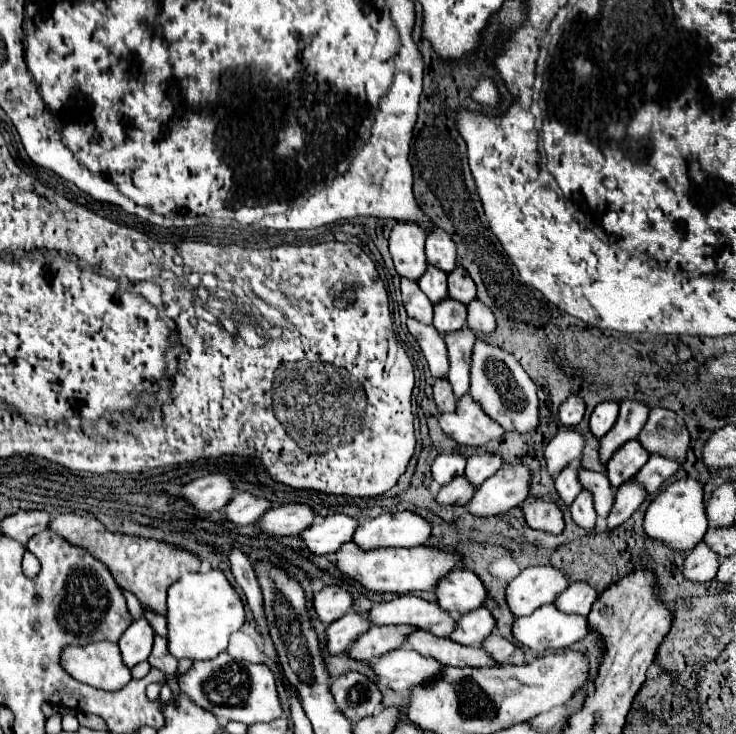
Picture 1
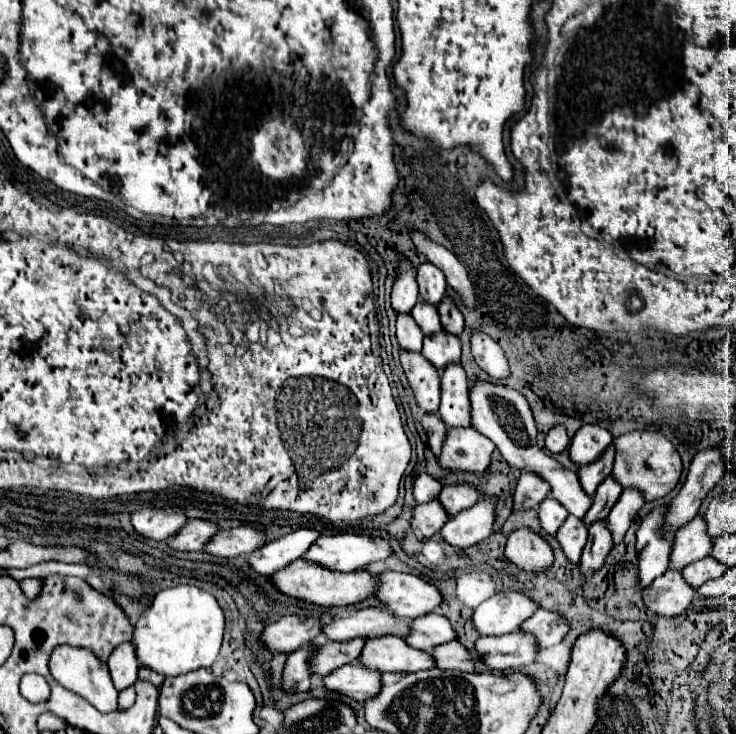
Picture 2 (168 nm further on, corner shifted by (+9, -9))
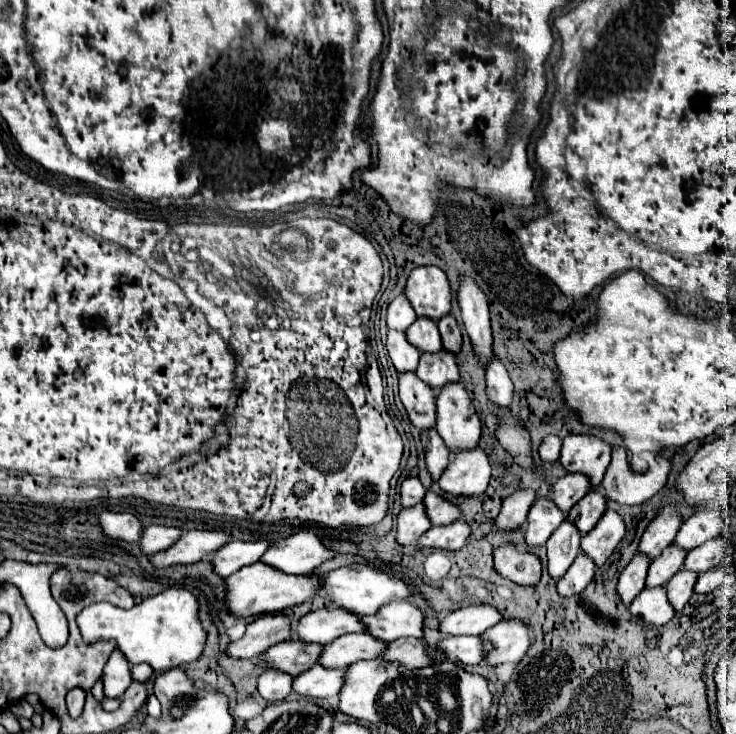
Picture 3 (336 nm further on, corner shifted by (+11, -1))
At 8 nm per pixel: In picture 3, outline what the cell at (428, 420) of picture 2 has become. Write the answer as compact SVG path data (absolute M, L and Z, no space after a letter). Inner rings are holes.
M428 430L428 434L420 434L420 440L422 440L422 446L424 446L428 472L430 472L432 480L438 482L438 478L442 476L442 472L446 470L446 466L450 462L448 448L442 444L442 440L438 438L438 434L434 430Z

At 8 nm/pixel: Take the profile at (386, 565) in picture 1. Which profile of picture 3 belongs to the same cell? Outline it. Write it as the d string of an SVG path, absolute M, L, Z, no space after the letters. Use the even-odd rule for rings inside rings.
M262 562L244 566L224 578L226 584L226 594L224 594L224 604L230 614L234 616L258 616L258 614L268 614L268 612L280 612L284 608L296 606L312 596L316 596L316 576L290 576L290 574L280 574L272 570L270 566L264 566Z

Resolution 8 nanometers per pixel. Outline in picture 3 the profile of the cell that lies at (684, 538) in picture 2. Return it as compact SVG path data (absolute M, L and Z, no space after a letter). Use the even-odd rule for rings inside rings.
M668 546L660 558L652 560L648 566L648 576L646 576L646 588L656 588L664 586L684 564L684 550L676 550L676 546Z

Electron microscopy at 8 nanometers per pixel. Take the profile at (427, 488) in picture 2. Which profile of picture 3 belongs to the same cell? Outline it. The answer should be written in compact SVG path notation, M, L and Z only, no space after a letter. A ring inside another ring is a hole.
M406 478L400 486L400 500L402 500L404 508L416 506L418 502L422 502L424 494L426 494L426 490L418 478Z

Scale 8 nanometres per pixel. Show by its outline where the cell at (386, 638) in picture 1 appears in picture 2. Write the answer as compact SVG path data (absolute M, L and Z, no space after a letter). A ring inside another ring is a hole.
M356 638L350 642L322 642L316 656L312 658L312 672L326 676L344 664L352 664L362 656L366 638Z

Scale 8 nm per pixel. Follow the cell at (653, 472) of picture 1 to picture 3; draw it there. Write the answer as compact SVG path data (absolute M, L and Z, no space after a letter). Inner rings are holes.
M608 510L600 518L596 528L592 532L588 532L586 536L582 536L580 550L594 560L596 568L600 568L608 560L608 556L614 552L618 542L622 540L624 530L626 528L624 528L624 522L622 522L620 514Z

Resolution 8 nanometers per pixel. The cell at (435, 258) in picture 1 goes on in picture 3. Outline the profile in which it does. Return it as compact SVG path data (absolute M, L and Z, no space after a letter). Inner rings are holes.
M418 266L408 276L404 296L416 310L416 316L438 322L450 314L452 290L446 274L436 266Z

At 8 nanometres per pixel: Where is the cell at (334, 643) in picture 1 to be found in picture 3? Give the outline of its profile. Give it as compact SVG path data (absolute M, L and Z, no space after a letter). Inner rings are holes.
M264 670L258 678L258 692L268 702L284 700L292 692L292 678L276 670Z

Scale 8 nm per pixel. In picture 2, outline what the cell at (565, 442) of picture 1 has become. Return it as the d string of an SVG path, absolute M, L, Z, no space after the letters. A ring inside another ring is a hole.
M522 472L514 492L514 510L536 508L548 494L550 494L550 484L542 476L534 472Z

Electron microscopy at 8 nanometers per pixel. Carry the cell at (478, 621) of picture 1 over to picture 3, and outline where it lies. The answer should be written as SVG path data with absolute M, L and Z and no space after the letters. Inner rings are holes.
M406 600L384 604L376 614L360 616L360 622L366 628L366 634L382 642L392 642L406 636L422 636L422 612L410 606Z

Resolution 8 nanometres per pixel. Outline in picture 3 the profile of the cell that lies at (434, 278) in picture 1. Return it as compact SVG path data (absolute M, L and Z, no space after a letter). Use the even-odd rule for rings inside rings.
M414 322L408 332L406 332L406 340L416 346L420 352L440 352L442 350L442 340L438 334L438 326L434 322Z

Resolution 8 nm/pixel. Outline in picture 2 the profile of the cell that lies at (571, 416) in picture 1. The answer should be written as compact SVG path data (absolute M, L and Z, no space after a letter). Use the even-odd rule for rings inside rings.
M562 424L554 426L546 436L546 448L550 452L562 452L568 446L568 442L570 442L570 438L566 434L566 426L562 426Z

